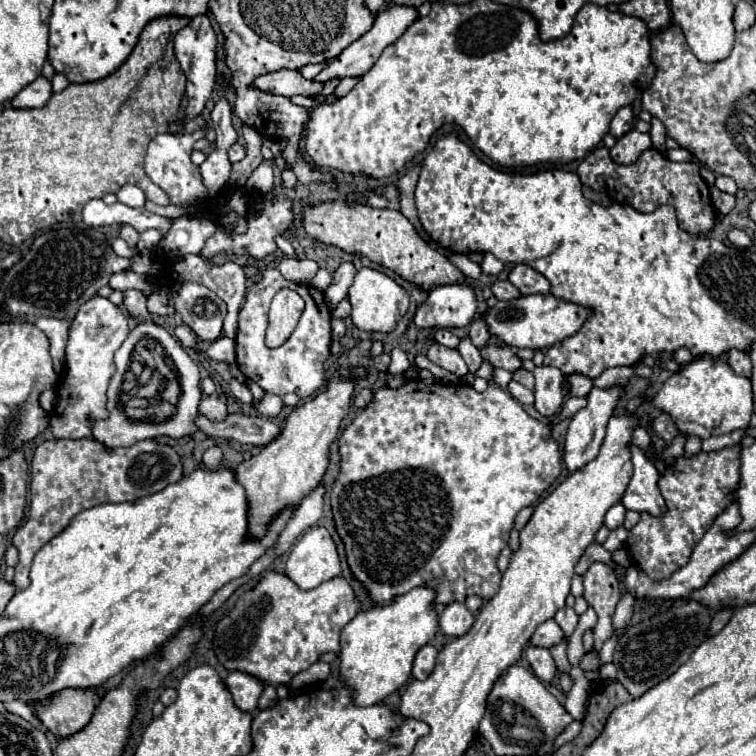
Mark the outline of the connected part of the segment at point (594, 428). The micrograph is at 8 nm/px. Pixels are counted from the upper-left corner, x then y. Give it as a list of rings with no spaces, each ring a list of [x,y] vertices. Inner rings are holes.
[[[593,387],[589,397],[587,397],[587,407],[583,407],[579,413],[575,413],[571,417],[567,437],[565,437],[565,447],[563,447],[563,461],[565,461],[565,467],[567,467],[569,473],[575,473],[579,467],[587,465],[599,453],[603,437],[605,437],[607,421],[609,421],[611,413],[613,413],[613,407],[617,405],[621,393],[623,393],[621,387],[613,387],[613,389]]]

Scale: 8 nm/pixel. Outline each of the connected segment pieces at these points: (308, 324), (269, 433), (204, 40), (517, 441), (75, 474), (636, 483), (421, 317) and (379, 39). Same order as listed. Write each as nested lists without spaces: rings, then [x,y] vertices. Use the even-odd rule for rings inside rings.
[[[267,269],[263,279],[249,287],[245,303],[239,311],[239,331],[237,331],[237,365],[243,375],[255,381],[267,393],[283,397],[285,393],[297,393],[301,399],[311,397],[317,389],[325,385],[325,361],[329,359],[331,345],[331,313],[327,309],[325,297],[321,291],[309,285],[297,285],[281,277],[277,269]],[[281,289],[297,291],[305,301],[305,311],[291,333],[291,337],[277,349],[265,347],[265,329],[267,329],[267,313],[271,299]]]
[[[203,415],[197,417],[197,425],[201,427],[203,433],[207,433],[213,439],[235,439],[239,443],[247,445],[259,445],[265,447],[279,435],[281,427],[265,417],[251,417],[251,415],[227,415],[227,419],[215,423],[205,419]]]
[[[197,15],[189,21],[189,25],[185,29],[181,29],[177,35],[175,35],[175,55],[177,55],[177,61],[181,63],[181,69],[187,77],[187,97],[189,97],[189,107],[187,107],[187,119],[177,119],[177,121],[171,121],[167,125],[167,131],[171,135],[177,135],[183,131],[185,123],[195,119],[207,99],[211,97],[211,91],[215,87],[215,47],[217,47],[217,37],[213,33],[213,27],[207,19],[207,15]]]
[[[421,379],[405,381],[405,383],[403,383],[401,387],[397,387],[397,389],[379,387],[379,389],[373,391],[371,403],[369,403],[369,405],[367,405],[367,407],[349,423],[349,427],[341,433],[341,437],[337,439],[337,445],[339,445],[339,477],[335,479],[335,483],[333,483],[333,487],[331,487],[331,513],[333,513],[333,519],[335,519],[335,529],[337,529],[337,533],[339,533],[341,541],[343,541],[343,545],[345,545],[347,565],[349,565],[353,577],[367,589],[367,595],[369,595],[369,599],[371,599],[373,605],[387,605],[387,603],[393,603],[395,597],[405,595],[407,591],[411,591],[411,589],[415,589],[415,587],[419,587],[419,585],[426,585],[435,589],[436,597],[434,599],[434,604],[449,605],[449,603],[455,603],[455,601],[463,603],[469,595],[477,595],[477,597],[481,597],[481,599],[491,599],[491,597],[495,597],[495,593],[499,591],[499,583],[501,583],[501,571],[497,569],[497,559],[499,559],[503,547],[507,547],[507,543],[509,543],[509,533],[511,533],[511,529],[513,529],[515,515],[517,515],[521,509],[525,509],[525,507],[535,507],[535,505],[539,503],[539,499],[543,497],[543,493],[553,485],[553,481],[555,481],[555,479],[559,477],[559,473],[561,473],[561,455],[559,455],[559,447],[557,447],[557,443],[549,437],[549,427],[547,427],[545,423],[541,423],[541,421],[529,417],[529,415],[525,413],[525,409],[521,407],[521,403],[519,403],[517,399],[513,399],[509,393],[505,393],[505,391],[503,391],[501,387],[497,387],[497,385],[491,385],[491,387],[489,387],[487,391],[483,391],[483,393],[477,393],[471,385],[465,385],[465,383],[459,383],[459,385],[431,383],[431,385],[429,385],[429,383],[421,381]],[[441,491],[447,495],[447,499],[441,499]]]
[[[51,439],[41,443],[31,463],[29,519],[13,535],[13,545],[19,549],[19,563],[13,579],[15,587],[25,589],[29,585],[29,569],[35,553],[49,539],[59,535],[79,511],[101,503],[123,503],[153,495],[177,483],[181,477],[183,467],[175,449],[151,439],[115,449],[107,449],[95,439]]]
[[[629,445],[629,451],[631,451],[631,461],[633,461],[633,475],[621,497],[623,507],[637,513],[647,511],[651,515],[663,515],[665,501],[657,487],[657,479],[659,479],[657,467],[643,455],[639,447]]]
[[[441,285],[435,287],[427,301],[415,313],[417,329],[453,329],[465,327],[473,321],[477,311],[477,299],[467,285]]]
[[[389,5],[389,7],[385,7],[383,11],[379,11],[373,27],[365,35],[361,35],[355,43],[351,43],[339,57],[335,57],[313,81],[325,85],[325,83],[329,83],[333,79],[345,79],[345,77],[361,77],[361,75],[365,75],[375,65],[375,61],[379,59],[379,55],[383,53],[383,49],[387,45],[395,43],[407,31],[407,27],[415,19],[417,19],[417,9],[413,9],[413,7],[401,7],[401,5]]]

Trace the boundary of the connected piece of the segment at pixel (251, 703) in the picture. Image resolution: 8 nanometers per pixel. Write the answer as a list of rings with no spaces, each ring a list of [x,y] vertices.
[[[231,671],[229,677],[225,679],[225,685],[235,699],[235,705],[247,713],[257,709],[257,701],[265,687],[261,679],[243,671]]]

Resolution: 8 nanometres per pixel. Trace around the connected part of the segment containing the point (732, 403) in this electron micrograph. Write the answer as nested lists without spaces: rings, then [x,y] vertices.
[[[701,357],[687,363],[679,373],[673,373],[651,403],[669,413],[681,433],[699,435],[701,439],[705,439],[711,435],[723,435],[749,427],[755,401],[751,379],[735,375],[727,361]]]

